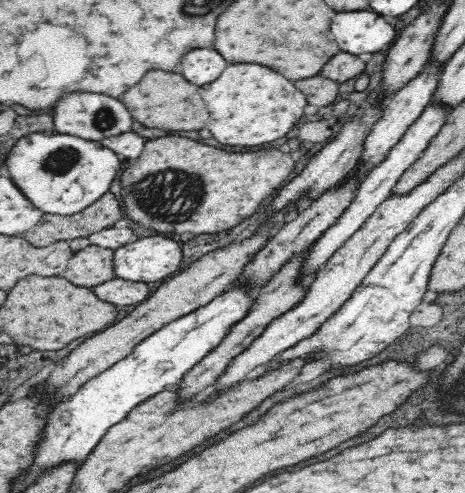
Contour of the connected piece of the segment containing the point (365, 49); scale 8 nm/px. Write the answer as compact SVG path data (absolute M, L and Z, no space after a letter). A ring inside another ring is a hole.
M340 12L332 20L338 46L350 54L377 56L395 41L395 27L374 12Z

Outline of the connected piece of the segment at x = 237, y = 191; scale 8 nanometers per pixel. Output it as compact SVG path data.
M180 136L156 138L146 142L142 156L120 176L124 212L160 234L222 232L258 212L262 202L286 182L296 161L295 155L280 150L232 154Z

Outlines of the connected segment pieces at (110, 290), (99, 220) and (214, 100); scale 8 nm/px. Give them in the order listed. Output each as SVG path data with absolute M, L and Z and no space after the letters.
M110 280L104 282L100 286L94 288L94 294L104 300L110 302L114 306L128 306L128 304L138 304L144 302L151 295L148 283L144 282L128 282L128 280Z
M108 192L78 214L72 216L44 214L22 237L32 246L46 247L58 241L86 238L96 231L113 227L121 218L120 204L114 194Z
M234 64L208 86L200 88L200 96L210 110L208 130L224 146L262 146L284 138L304 116L306 96L282 74L258 64Z

